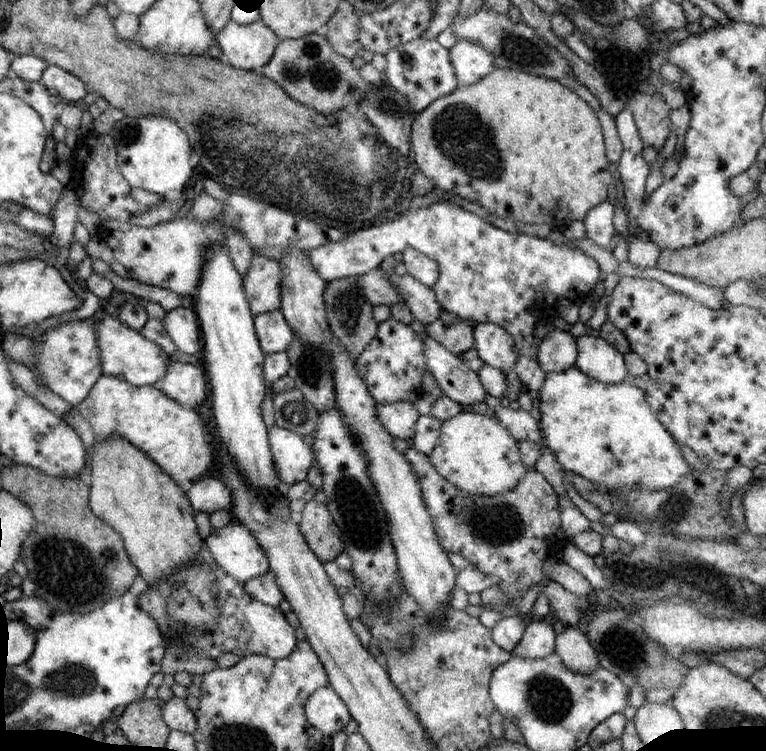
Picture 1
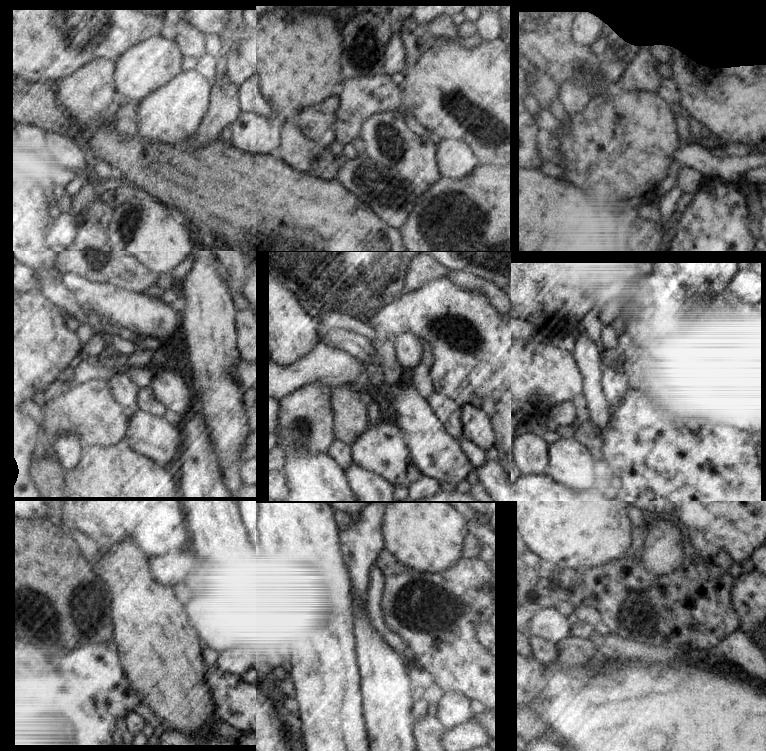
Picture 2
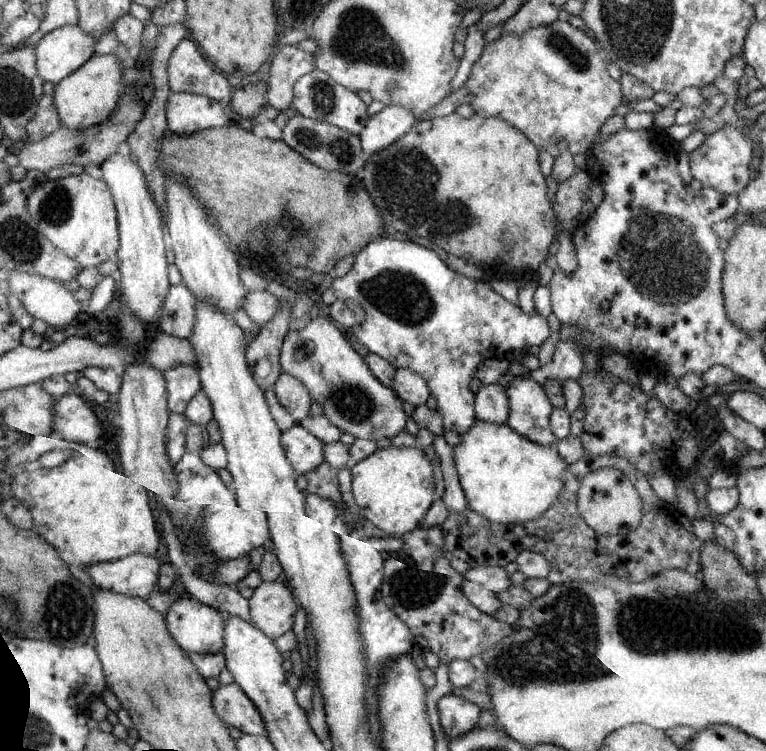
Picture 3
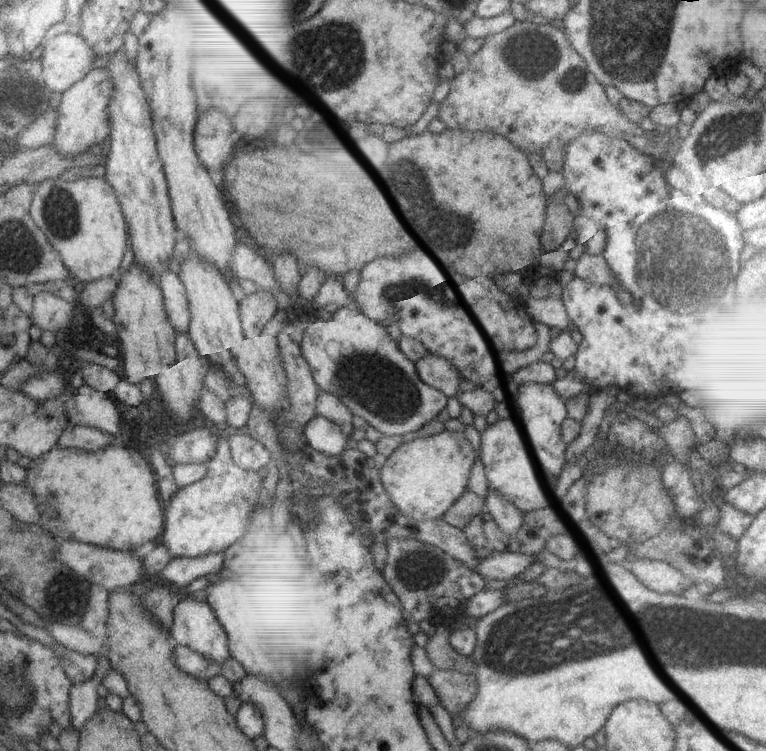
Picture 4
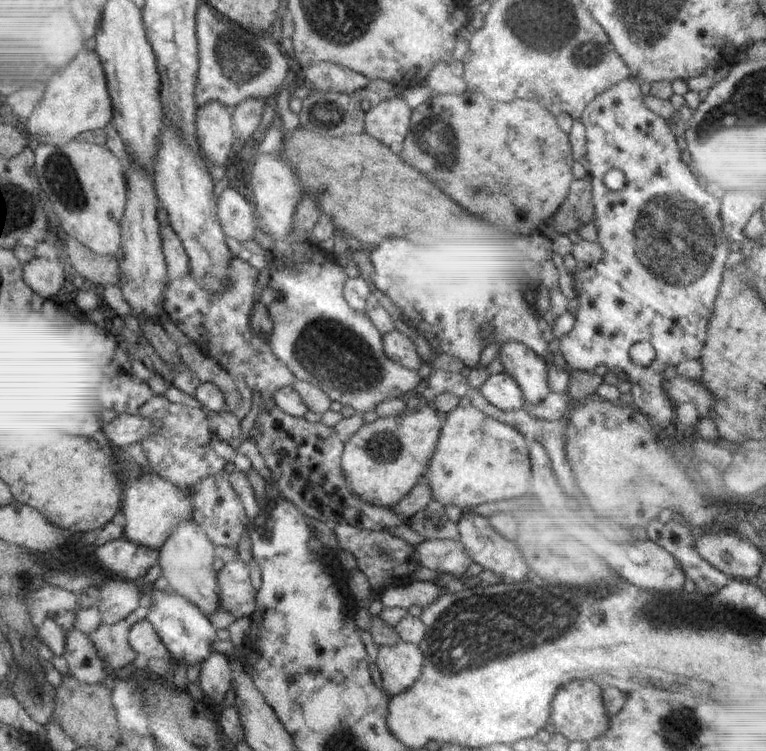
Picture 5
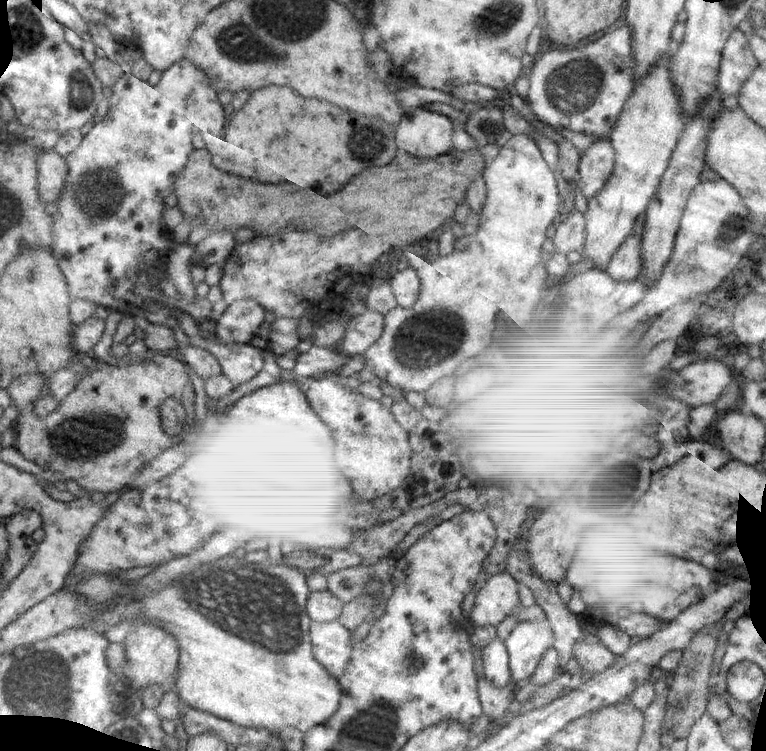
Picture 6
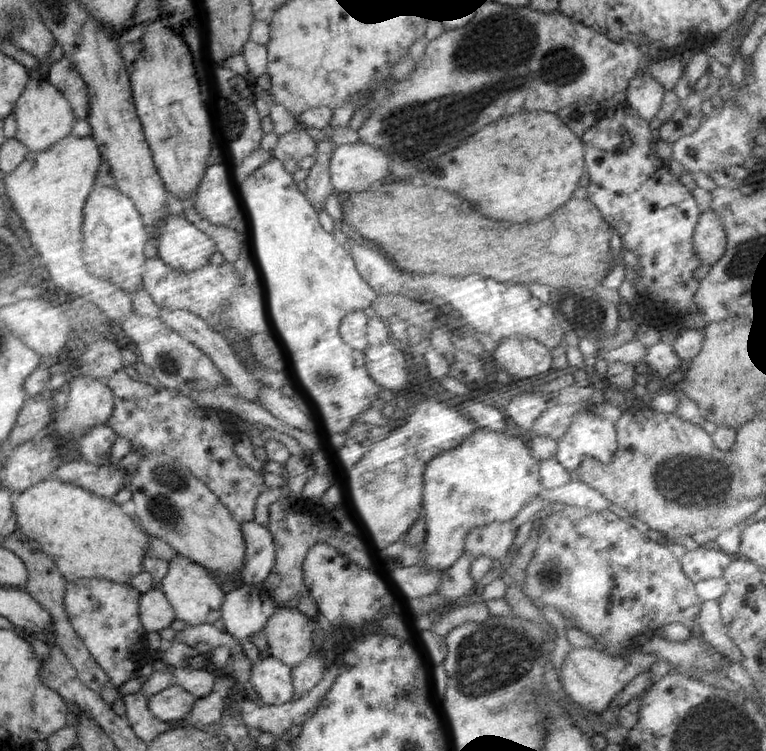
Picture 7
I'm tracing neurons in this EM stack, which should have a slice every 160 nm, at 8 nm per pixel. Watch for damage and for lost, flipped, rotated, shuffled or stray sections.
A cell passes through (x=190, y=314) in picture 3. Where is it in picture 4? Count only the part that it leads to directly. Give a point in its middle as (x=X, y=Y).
(x=179, y=309)

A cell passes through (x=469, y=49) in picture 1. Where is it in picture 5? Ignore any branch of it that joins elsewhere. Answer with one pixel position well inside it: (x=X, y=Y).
(x=389, y=122)

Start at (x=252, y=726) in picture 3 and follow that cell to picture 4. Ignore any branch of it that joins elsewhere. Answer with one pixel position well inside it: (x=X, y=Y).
(x=281, y=727)

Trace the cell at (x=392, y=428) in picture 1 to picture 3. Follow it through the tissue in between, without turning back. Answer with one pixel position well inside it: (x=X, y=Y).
(x=307, y=453)

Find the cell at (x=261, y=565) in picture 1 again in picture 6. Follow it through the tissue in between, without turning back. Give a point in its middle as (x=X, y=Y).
(x=530, y=639)

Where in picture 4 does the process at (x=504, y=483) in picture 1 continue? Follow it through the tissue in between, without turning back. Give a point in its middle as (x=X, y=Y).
(x=425, y=476)

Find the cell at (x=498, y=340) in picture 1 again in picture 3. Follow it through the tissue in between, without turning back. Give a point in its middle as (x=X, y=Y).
(x=409, y=387)

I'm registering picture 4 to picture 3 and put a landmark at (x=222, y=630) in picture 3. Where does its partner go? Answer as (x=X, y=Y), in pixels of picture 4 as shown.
(x=225, y=617)

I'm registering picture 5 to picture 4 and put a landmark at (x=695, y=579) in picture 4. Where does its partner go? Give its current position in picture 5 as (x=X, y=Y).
(x=679, y=559)

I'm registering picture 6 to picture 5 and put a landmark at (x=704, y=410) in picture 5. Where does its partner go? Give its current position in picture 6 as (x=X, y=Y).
(x=47, y=359)

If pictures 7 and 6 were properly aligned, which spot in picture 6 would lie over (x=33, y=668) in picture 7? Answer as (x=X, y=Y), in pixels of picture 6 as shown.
(x=746, y=639)

